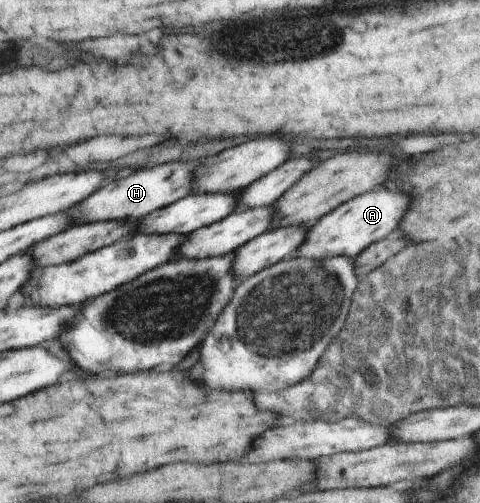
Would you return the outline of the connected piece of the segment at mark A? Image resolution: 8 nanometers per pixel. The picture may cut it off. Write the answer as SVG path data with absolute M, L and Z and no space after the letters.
M384 187L339 204L331 214L320 219L320 223L310 225L305 240L293 257L325 260L346 256L355 259L370 244L385 240L386 233L390 235L398 227L408 205L410 205L410 197L406 193L398 189L384 189Z

